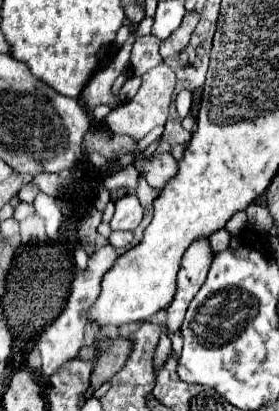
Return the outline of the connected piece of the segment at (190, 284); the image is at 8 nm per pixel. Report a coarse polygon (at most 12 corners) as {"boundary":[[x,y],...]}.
{"boundary":[[209,241],[185,251],[165,327],[177,333],[191,299],[205,283]]}

